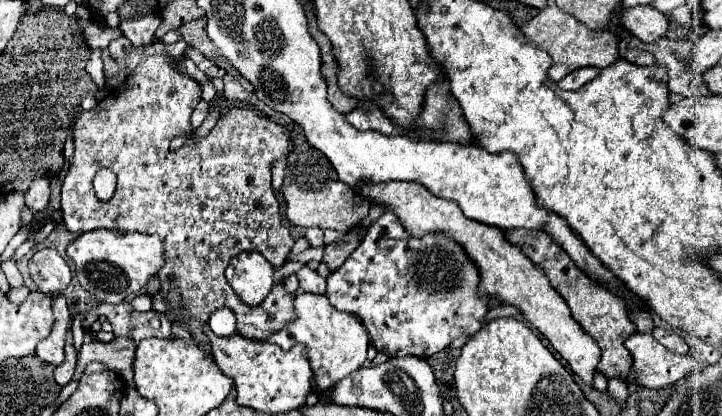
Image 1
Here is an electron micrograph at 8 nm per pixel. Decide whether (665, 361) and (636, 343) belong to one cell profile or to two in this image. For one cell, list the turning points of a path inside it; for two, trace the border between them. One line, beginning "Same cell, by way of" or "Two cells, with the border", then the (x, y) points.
Same cell, by way of (646, 348)

